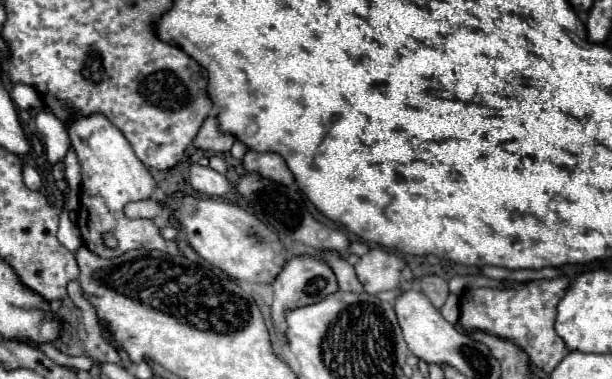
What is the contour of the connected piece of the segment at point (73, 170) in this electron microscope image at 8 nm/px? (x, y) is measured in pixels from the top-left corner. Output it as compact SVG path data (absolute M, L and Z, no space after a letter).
M68 150L66 158L66 182L70 186L70 208L78 206L78 196L80 196L80 182L82 182L82 172L80 172L80 162L74 154L74 150Z

